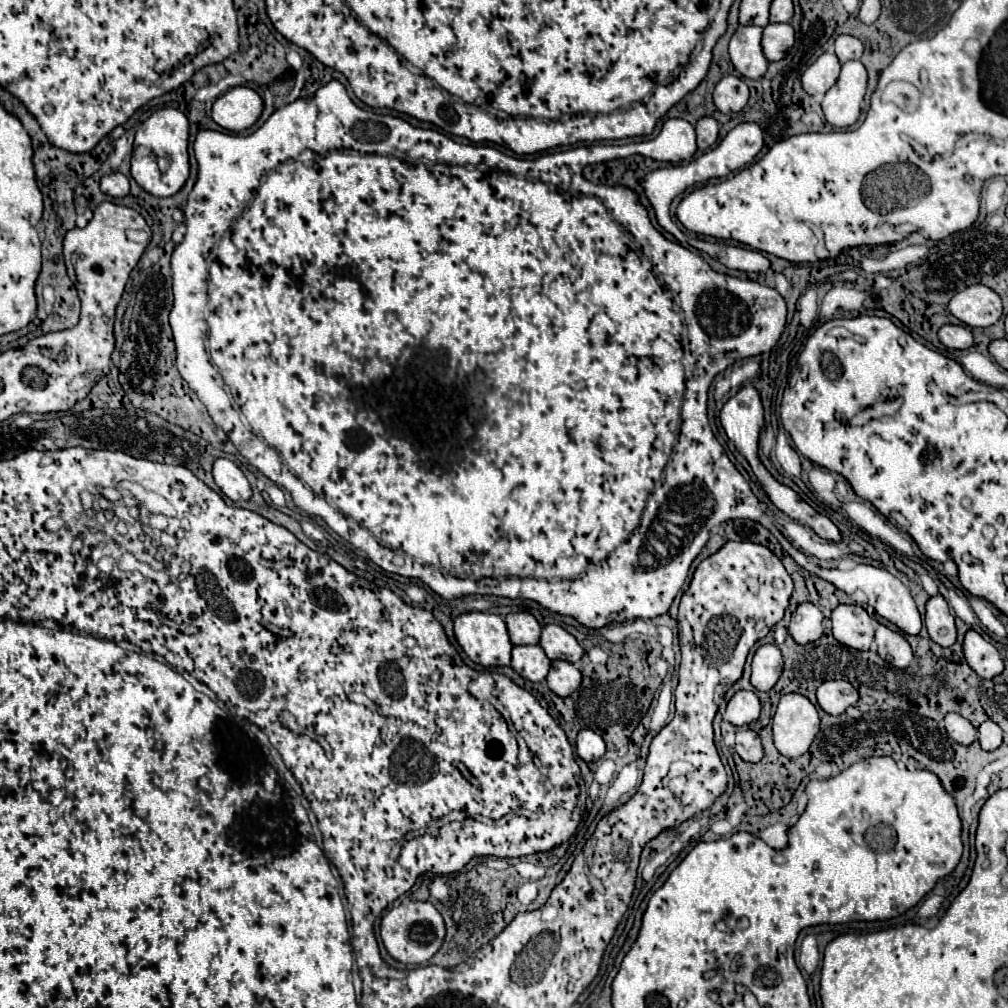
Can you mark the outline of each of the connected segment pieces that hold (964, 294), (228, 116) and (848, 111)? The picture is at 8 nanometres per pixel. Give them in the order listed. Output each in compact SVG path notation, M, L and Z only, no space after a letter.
M970 285L950 299L948 309L970 327L990 327L1002 315L1002 301L990 287Z
M232 87L212 105L212 119L234 133L252 127L262 113L262 99L250 87Z
M846 61L838 81L822 99L822 111L832 127L846 129L860 117L860 103L866 95L866 69L860 61Z

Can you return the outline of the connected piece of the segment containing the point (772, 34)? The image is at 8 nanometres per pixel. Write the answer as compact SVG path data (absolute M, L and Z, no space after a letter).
M790 23L766 25L762 33L762 51L768 61L780 61L794 45L794 29Z

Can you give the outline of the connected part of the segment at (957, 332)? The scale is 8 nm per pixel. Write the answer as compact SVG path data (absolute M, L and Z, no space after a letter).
M942 325L938 331L938 339L948 349L970 349L974 345L972 333L962 325Z

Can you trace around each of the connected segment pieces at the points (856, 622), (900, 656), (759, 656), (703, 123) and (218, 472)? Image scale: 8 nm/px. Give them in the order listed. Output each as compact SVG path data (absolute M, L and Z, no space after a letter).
M838 605L832 611L832 635L838 643L866 651L874 641L874 621L858 605Z
M878 625L876 629L876 645L878 645L878 655L892 663L894 667L908 667L910 661L914 659L910 643L906 637L898 631L888 629L886 625Z
M760 645L752 659L750 683L758 691L770 691L782 673L782 653L776 645Z
M702 117L702 119L698 119L694 129L696 129L698 149L706 151L706 149L710 149L716 143L716 139L718 139L718 123L716 123L716 119Z
M216 459L212 465L212 475L220 491L232 501L246 501L252 497L252 489L244 473L230 459Z

